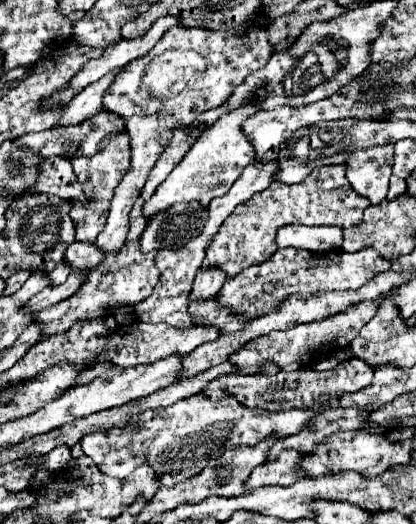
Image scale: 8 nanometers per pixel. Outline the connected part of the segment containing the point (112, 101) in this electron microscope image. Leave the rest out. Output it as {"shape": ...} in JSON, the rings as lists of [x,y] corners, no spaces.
{"shape":[[[251,20],[229,30],[173,26],[149,54],[129,62],[127,68],[115,76],[111,88],[103,96],[103,104],[107,110],[125,118],[125,128],[131,138],[131,168],[115,188],[107,224],[95,240],[99,248],[117,252],[123,246],[129,232],[129,210],[153,168],[159,150],[163,150],[171,138],[171,128],[189,126],[197,120],[197,114],[227,102],[231,90],[253,70],[263,68],[271,54],[273,50],[271,42],[267,42],[265,28]]]}

